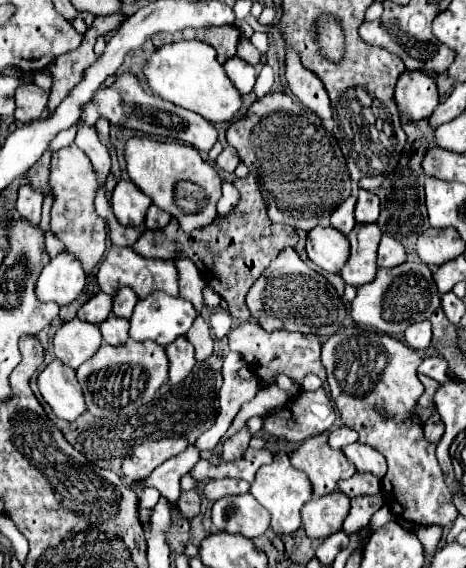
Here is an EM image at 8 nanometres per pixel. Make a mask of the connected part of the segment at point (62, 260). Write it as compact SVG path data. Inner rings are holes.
M61 253L49 261L49 265L41 271L35 293L41 303L57 303L69 305L85 287L85 273L81 263L69 255Z

